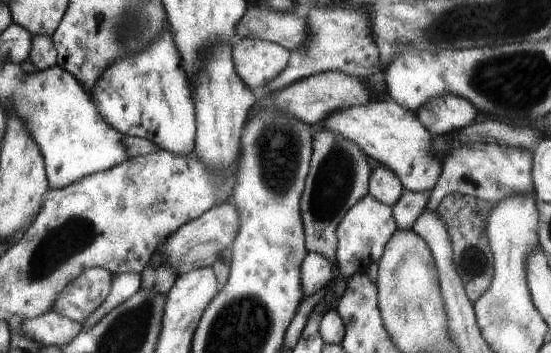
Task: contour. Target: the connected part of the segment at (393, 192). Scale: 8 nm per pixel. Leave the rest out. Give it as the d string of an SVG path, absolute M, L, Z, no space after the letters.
M386 165L373 169L369 179L369 194L383 202L393 206L404 192L404 186L400 178Z

